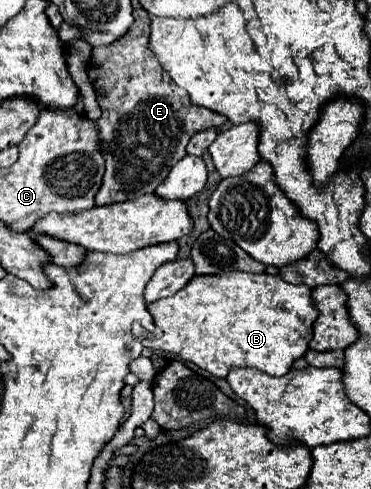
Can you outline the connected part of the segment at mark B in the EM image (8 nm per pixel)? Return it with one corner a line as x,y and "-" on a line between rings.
228,270
228,274
194,276
182,290
168,298
148,304
154,316
154,332
142,338
142,344
156,352
172,352
182,360
194,362
216,378
226,378
232,366
252,366
272,376
284,376
296,358
302,358
312,338
312,324
318,310
312,302
312,288
306,284
288,284
280,274
246,274
242,270

